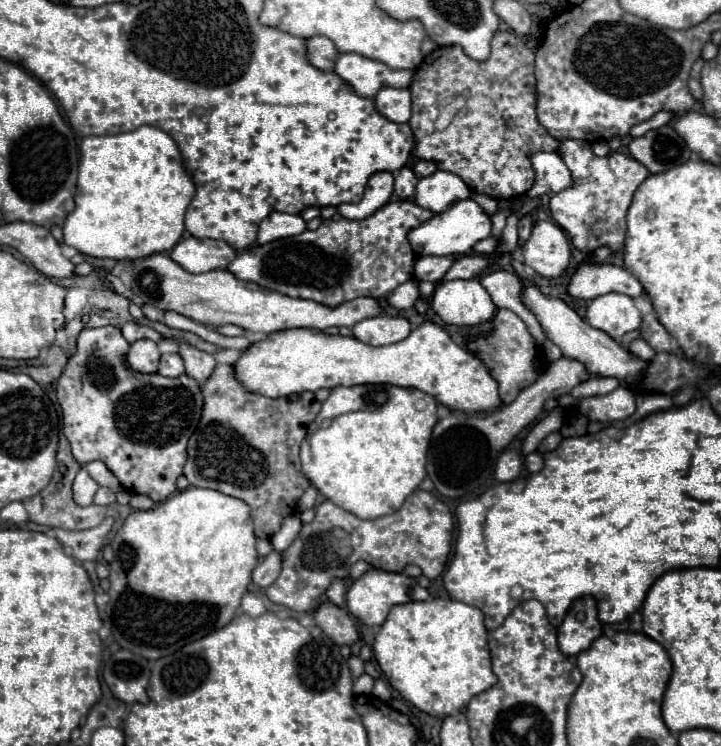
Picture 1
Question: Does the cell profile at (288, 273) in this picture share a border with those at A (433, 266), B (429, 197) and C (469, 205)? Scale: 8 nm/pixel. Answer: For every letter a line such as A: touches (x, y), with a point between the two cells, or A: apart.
A: touches (414, 267)
B: touches (422, 206)
C: touches (412, 230)

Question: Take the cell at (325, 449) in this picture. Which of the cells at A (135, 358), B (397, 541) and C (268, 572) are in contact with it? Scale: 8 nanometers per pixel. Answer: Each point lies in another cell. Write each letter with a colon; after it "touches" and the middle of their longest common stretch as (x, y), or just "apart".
A: apart
B: touches (371, 518)
C: apart

